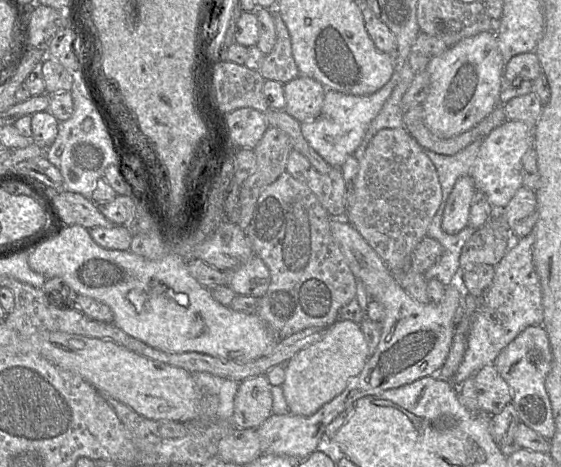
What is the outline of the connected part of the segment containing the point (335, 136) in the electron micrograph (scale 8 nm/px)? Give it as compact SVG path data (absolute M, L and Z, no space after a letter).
M395 70L390 80L372 94L357 96L326 89L319 115L311 122L300 123L303 137L329 165L340 168L360 145L369 124L377 116L399 81L399 73Z

